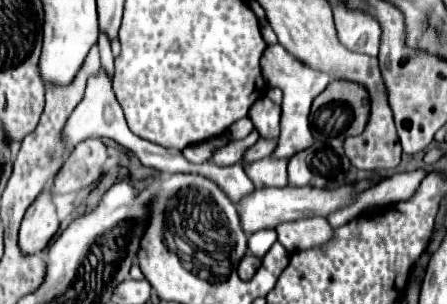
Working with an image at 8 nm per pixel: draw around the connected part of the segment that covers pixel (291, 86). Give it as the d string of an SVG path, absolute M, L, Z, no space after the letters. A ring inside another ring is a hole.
M271 45L265 49L261 57L261 73L269 87L279 87L283 91L283 113L281 113L281 135L279 135L279 147L273 151L273 155L289 159L297 151L303 151L303 147L311 147L313 135L309 127L309 109L313 99L329 85L329 75L317 69L311 69L301 59L291 55L283 45Z

